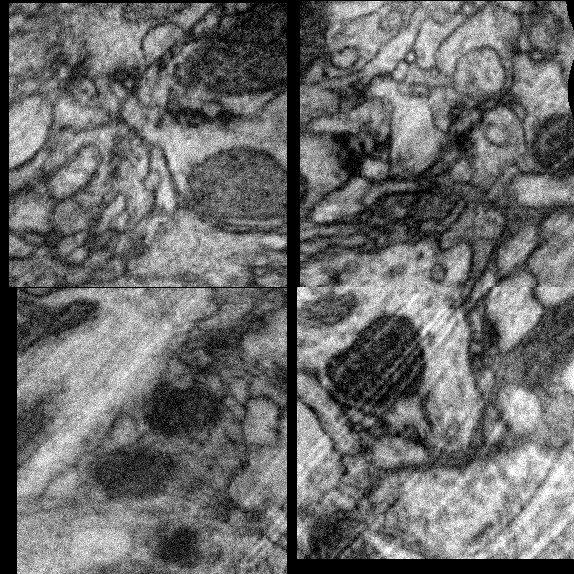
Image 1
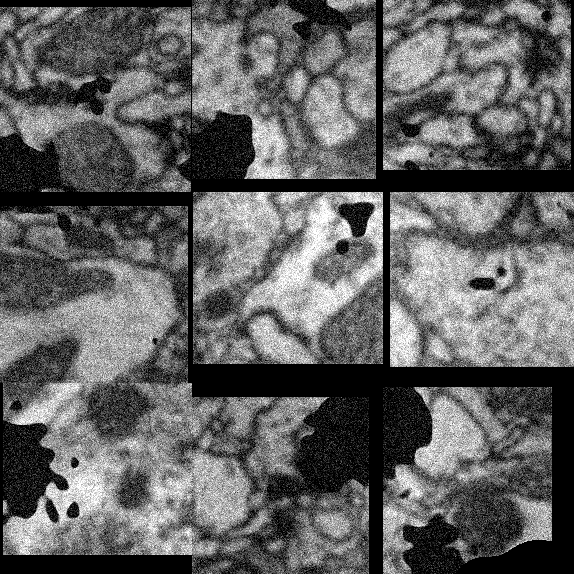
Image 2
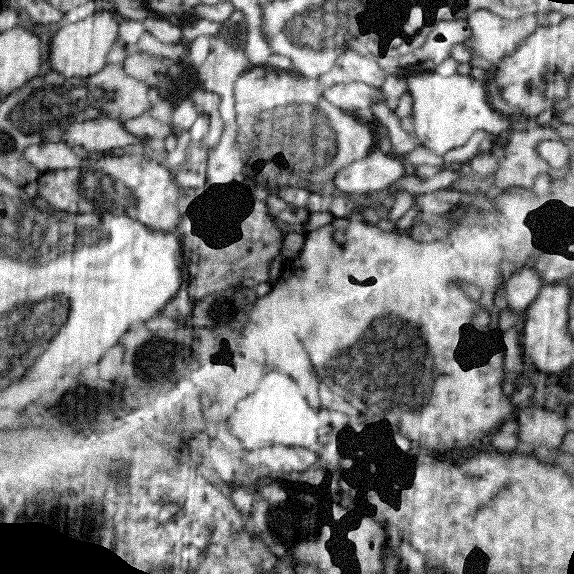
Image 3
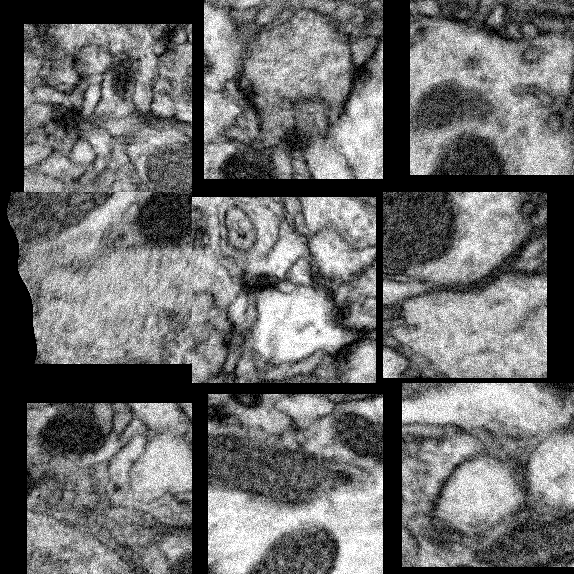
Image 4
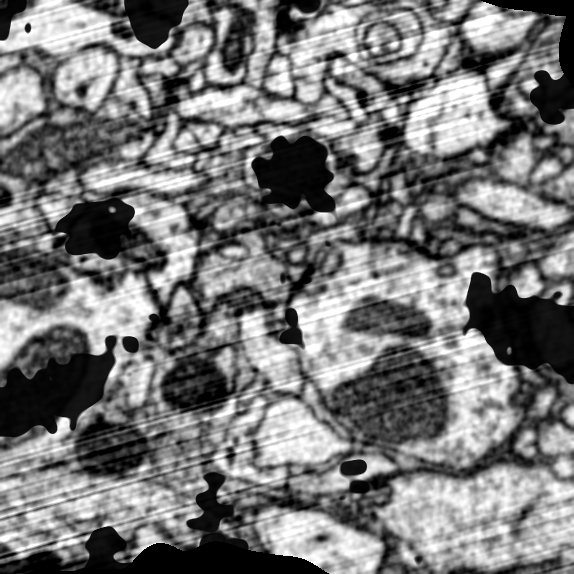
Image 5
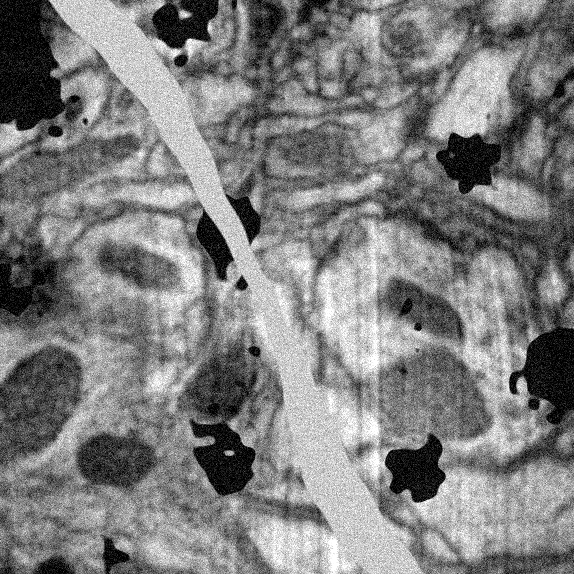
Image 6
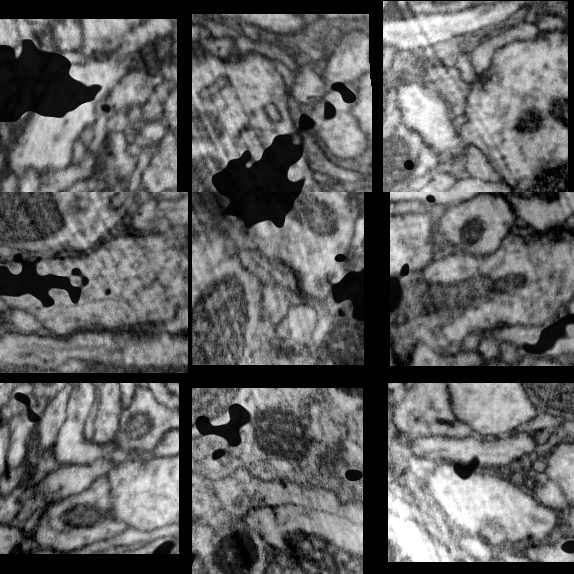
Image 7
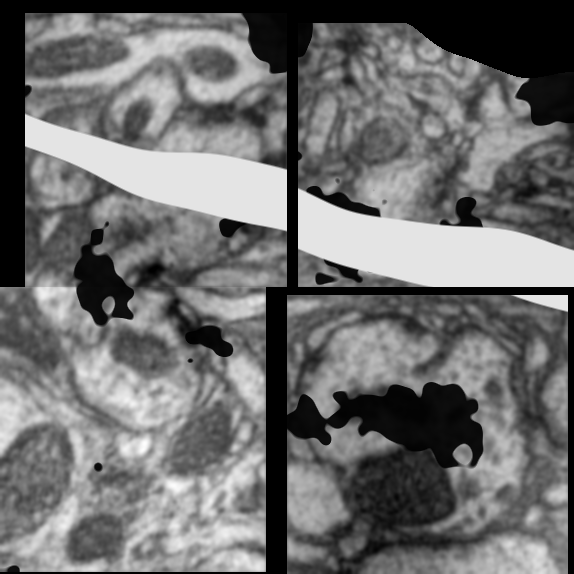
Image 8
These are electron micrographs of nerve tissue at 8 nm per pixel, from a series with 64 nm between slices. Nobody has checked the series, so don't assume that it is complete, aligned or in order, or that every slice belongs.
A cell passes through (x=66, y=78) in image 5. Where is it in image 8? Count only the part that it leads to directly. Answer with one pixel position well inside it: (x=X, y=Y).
(x=145, y=109)

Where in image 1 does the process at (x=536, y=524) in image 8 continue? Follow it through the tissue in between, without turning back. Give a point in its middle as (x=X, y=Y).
(x=492, y=425)

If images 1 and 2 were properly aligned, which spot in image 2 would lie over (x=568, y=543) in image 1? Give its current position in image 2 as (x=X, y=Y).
(x=562, y=334)

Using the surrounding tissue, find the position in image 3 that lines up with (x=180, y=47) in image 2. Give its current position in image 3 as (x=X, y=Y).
(x=399, y=47)

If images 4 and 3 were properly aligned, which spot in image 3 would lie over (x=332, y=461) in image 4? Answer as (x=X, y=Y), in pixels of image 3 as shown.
(x=75, y=218)

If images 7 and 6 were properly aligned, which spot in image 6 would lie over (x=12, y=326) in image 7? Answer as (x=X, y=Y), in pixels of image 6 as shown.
(x=420, y=546)

